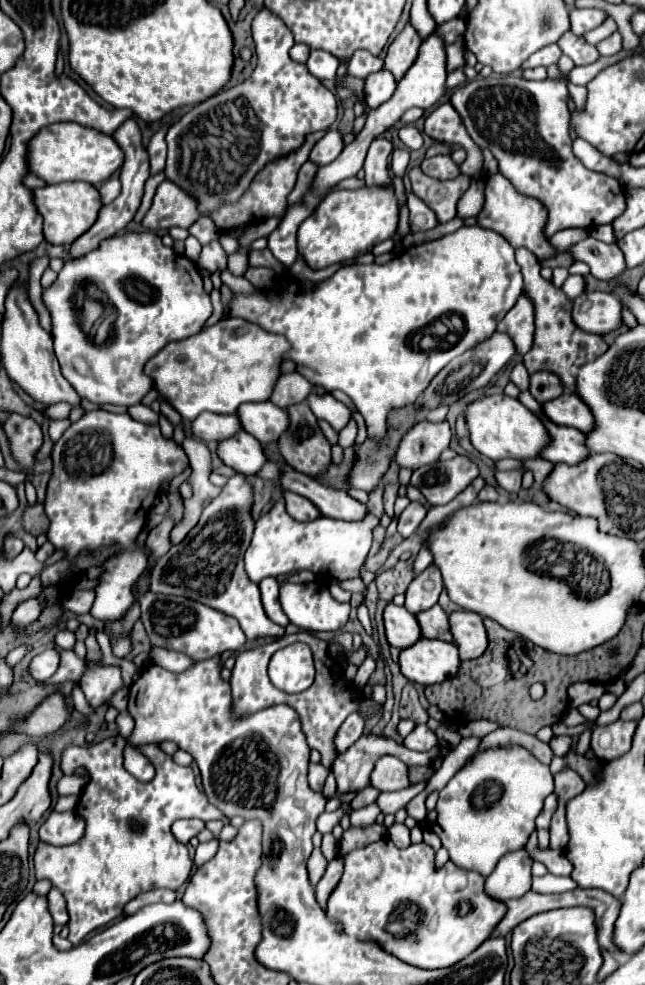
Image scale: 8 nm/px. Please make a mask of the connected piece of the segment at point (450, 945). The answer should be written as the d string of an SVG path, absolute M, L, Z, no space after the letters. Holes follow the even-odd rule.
M382 838L362 850L348 852L348 856L344 856L344 874L326 902L326 916L340 922L346 934L356 936L358 940L378 942L386 952L418 968L448 968L460 962L490 936L504 914L506 906L486 896L484 878L478 872L462 870L452 862L436 870L434 850L428 844L420 842L398 850L390 838ZM388 930L412 932L408 932L404 938L398 938Z

